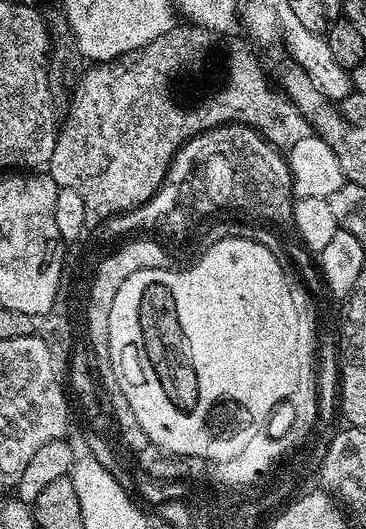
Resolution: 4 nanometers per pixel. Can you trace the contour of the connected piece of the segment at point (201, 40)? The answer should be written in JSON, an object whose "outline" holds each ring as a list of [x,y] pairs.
{"outline":[[[182,25],[173,26],[167,33],[163,33],[156,40],[149,42],[147,45],[142,45],[139,49],[135,49],[133,52],[125,53],[123,56],[117,57],[115,60],[109,60],[107,63],[96,63],[94,65],[88,66],[84,70],[83,74],[79,78],[79,82],[76,84],[74,89],[74,95],[71,96],[70,104],[66,108],[67,120],[63,123],[63,128],[60,126],[58,128],[57,134],[55,136],[55,148],[53,149],[53,157],[49,164],[49,173],[53,177],[53,181],[60,188],[68,187],[69,189],[75,189],[77,193],[81,195],[81,200],[84,201],[85,209],[87,210],[87,224],[86,226],[91,229],[98,228],[99,224],[117,215],[123,214],[125,211],[131,210],[133,205],[138,205],[140,203],[147,203],[152,197],[157,193],[157,189],[163,184],[163,178],[166,177],[167,171],[171,167],[171,161],[174,159],[176,153],[178,153],[179,148],[183,146],[187,140],[193,138],[195,135],[201,135],[204,131],[212,131],[215,127],[221,127],[224,123],[241,123],[244,127],[252,127],[255,132],[257,132],[262,139],[266,139],[268,143],[272,143],[273,146],[280,149],[290,149],[293,145],[297,145],[297,141],[301,141],[306,135],[312,134],[313,128],[310,123],[307,122],[306,114],[301,110],[299,112],[299,107],[294,102],[294,98],[288,97],[283,94],[282,90],[276,89],[275,91],[271,88],[271,83],[267,80],[267,75],[263,72],[263,67],[259,64],[259,59],[242,43],[239,39],[231,39],[235,37],[228,37],[226,34],[210,31],[204,27],[196,27],[194,25],[183,25],[187,27],[182,27]]]}

